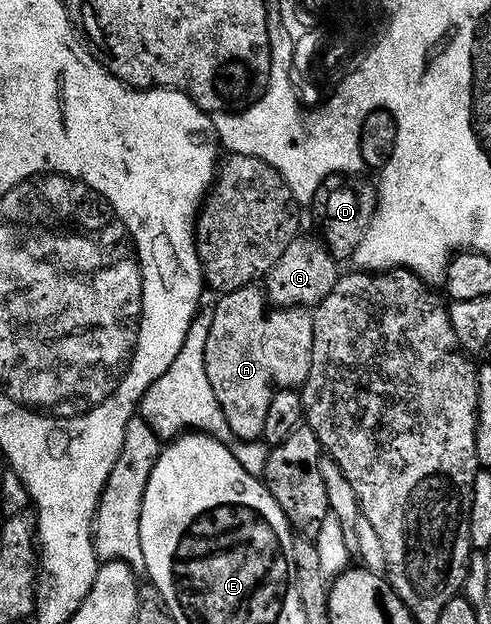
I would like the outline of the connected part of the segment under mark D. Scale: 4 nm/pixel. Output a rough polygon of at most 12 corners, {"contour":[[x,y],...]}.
{"contour":[[330,175],[314,223],[332,257],[353,260],[374,216],[373,182]]}

